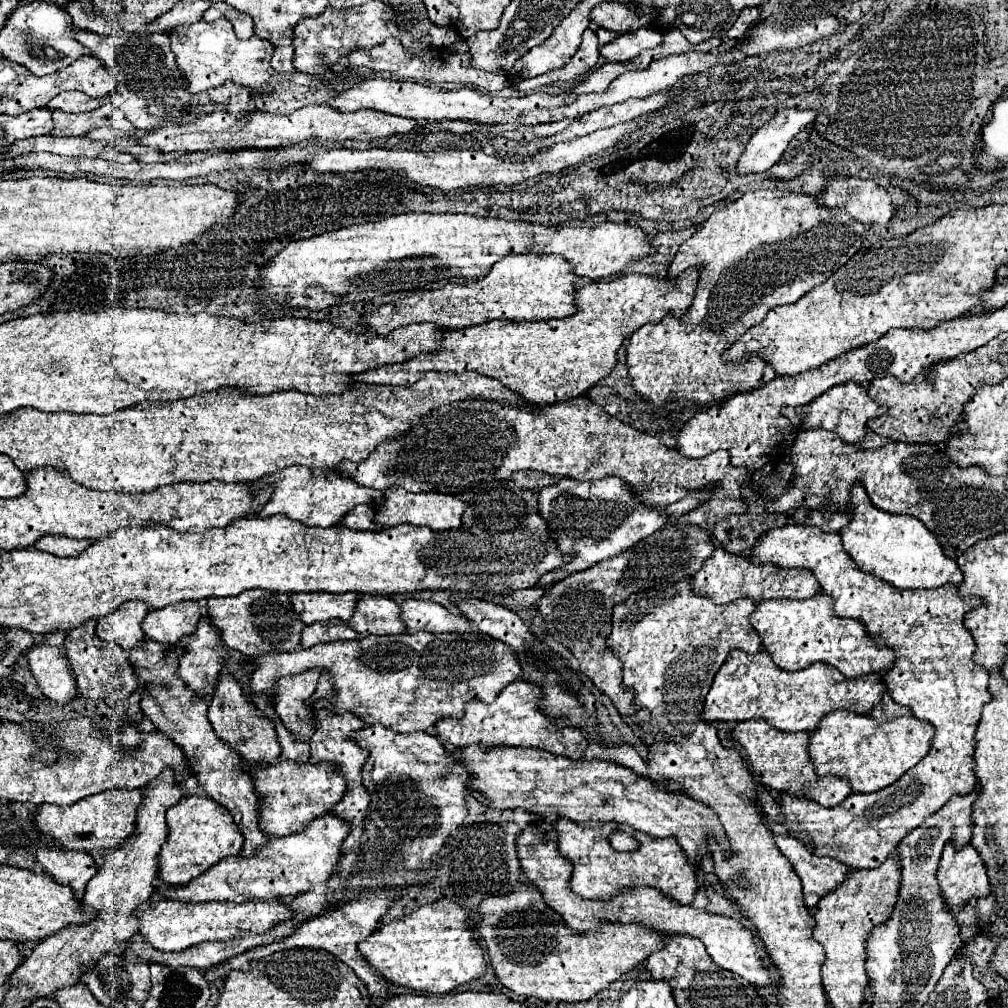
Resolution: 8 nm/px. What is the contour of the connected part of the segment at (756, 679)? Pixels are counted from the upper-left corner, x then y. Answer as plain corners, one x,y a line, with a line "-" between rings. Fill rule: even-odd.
741,650
729,652
719,674
715,674
711,690
703,706
703,718
713,720
751,720
763,718
777,730
785,732
813,732
819,726
819,720
833,710
851,710
857,714
869,714
873,704
885,692
881,674
871,672
857,678
843,676
837,668
829,664
813,664
805,670
787,672
779,668
767,650
757,654
747,654

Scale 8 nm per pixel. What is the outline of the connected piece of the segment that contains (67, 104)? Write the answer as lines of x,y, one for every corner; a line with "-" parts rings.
61,92
47,104
47,108
51,108
51,110
59,108
65,112
89,112
93,108
103,106
105,100
107,100
107,96
105,98
89,98
81,92

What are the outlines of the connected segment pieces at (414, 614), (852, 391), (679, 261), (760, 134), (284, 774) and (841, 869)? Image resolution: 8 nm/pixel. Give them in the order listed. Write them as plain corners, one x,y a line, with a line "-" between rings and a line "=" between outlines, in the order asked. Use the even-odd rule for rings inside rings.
405,600
401,602
401,618
407,626
409,634
415,632
473,632
473,624
459,616
451,614
447,608
435,602
425,602
425,600
=
847,382
847,384
839,384
835,386
833,390
829,390
827,394
819,396
813,400
813,402
799,407
785,407
782,409
781,414
788,418
792,425
798,429
798,412
812,412
806,415
802,420
799,429
806,430
806,418
808,419
808,424
810,426
810,418
812,420
812,427
819,426
823,430
829,430
829,432
835,432
841,436
841,440
845,444
859,444
863,438
865,438
865,426
867,426
867,420
869,418
877,418
881,414
887,412
887,408
883,406
877,406
867,390
861,386
861,384
855,384
855,382
=
781,190
747,192
731,206
713,212
709,220
705,220
697,232
679,246
669,266
671,282
691,266
703,268
693,304
681,318
667,314
659,324
645,324
631,336
627,346
627,366
633,388
653,404
667,400
691,400
697,404
721,402
737,392
757,388
767,362
757,356
749,356
741,362
723,362
723,352
729,350
729,346
745,330
761,324
773,306
793,304
801,300
811,288
825,282
837,268
841,268
853,254
861,250
865,232
867,228
853,220
845,210
823,208
807,194
=
797,108
779,110
775,118
763,128
759,128
757,134
753,134
753,138
745,146
745,152
741,154
735,168
737,174
745,176
769,170
773,164
779,162
791,138
813,120
815,120
813,110
797,110
=
277,762
273,766
249,764
247,774
255,784
255,794
259,796
259,826
267,836
287,836
333,810
333,806
345,794
345,778
329,764
297,764
297,762
=
771,832
781,854
791,862
793,870
803,882
803,898
813,908
827,892
835,890
845,880
845,864
833,858
821,858
809,852
797,838

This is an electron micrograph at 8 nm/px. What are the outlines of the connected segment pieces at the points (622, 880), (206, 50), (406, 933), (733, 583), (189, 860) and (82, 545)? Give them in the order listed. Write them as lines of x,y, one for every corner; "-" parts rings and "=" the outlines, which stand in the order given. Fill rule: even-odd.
557,818
555,830
559,834
559,840
557,840
559,852
573,864
573,876
569,880
569,886
575,894
583,898
591,898
591,900
601,900
601,898
613,898
623,888
651,886
681,904
693,902
697,892
695,870
687,862
675,838
653,838
625,824
615,824
615,822
597,824
597,830
595,830
591,826
581,826
579,822
569,822
567,818
-
615,830
623,830
635,836
639,840
639,848
633,852
613,850
611,844
607,842
607,836
=
219,18
213,22
199,20
189,26
177,26
169,32
169,38
171,50
177,58
177,66
183,74
183,80
187,82
187,92
191,94
217,88
227,80
255,90
263,90
269,86
275,74
271,68
273,44
257,36
251,36
249,40
237,38
227,18
=
439,900
433,904
425,904
407,916
391,920
379,932
369,934
369,938
359,942
359,954
369,962
369,966
375,972
379,972
389,982
395,982
399,986
407,986
407,988
413,988
419,992
431,992
431,994
451,992
459,984
465,984
465,982
485,974
483,950
481,950
479,942
473,938
471,926
465,924
469,914
471,914
469,910
461,908
459,904
455,904
451,900
=
715,548
713,556
703,562
703,568
693,578
693,590
699,594
709,596
715,604
729,604
737,598
751,598
755,602
773,600
773,598
797,598
805,600
819,594
819,584
811,570
797,570
797,568
777,568
775,564
757,564
747,556
729,554
725,548
=
187,796
179,804
169,808
167,828
169,836
167,842
161,846
157,862
159,862
159,880
163,880
169,886
187,884
215,862
239,854
243,846
243,834
233,822
233,816
221,804
207,796
=
43,536
35,548
55,554
55,556
77,556
81,554
87,546
91,544
91,540
69,540
63,536

